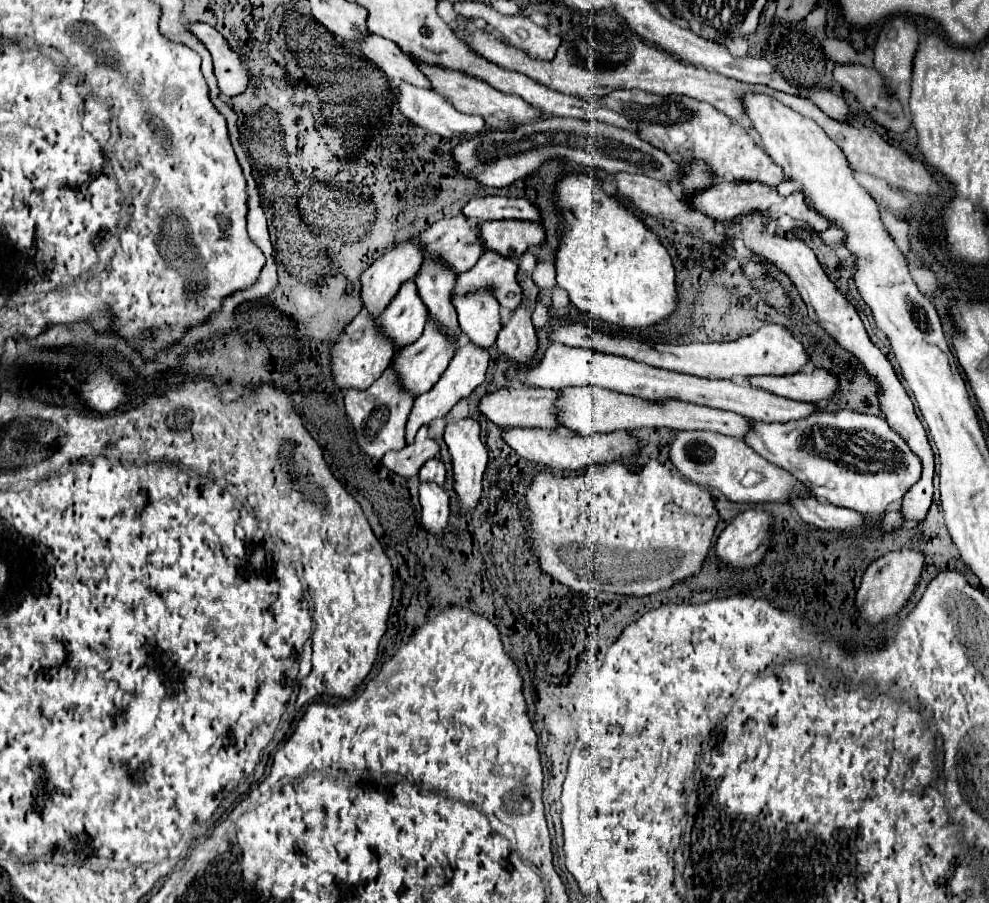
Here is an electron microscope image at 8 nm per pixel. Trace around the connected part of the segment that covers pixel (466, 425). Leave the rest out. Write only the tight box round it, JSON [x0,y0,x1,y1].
[445,418,487,510]

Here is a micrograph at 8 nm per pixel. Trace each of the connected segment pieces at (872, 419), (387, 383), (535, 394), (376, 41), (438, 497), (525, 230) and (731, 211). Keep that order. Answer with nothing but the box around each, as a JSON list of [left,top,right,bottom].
[[745,410,921,516],[345,364,415,460],[479,386,561,430],[361,34,431,88],[421,484,451,536],[479,220,545,258],[687,182,829,232]]

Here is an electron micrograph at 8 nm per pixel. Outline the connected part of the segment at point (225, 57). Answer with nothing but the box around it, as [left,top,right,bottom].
[187,22,247,96]

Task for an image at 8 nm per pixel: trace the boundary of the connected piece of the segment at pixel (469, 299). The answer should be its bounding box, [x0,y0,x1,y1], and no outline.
[453,290,501,348]

